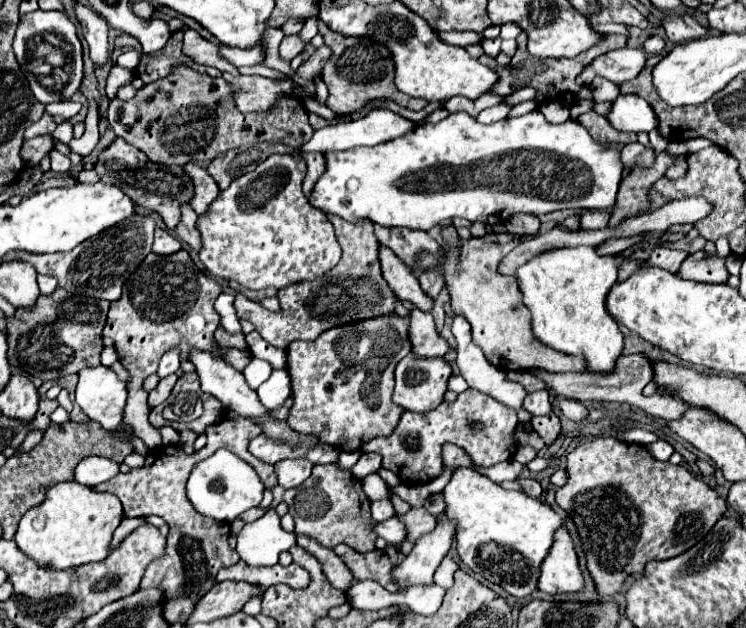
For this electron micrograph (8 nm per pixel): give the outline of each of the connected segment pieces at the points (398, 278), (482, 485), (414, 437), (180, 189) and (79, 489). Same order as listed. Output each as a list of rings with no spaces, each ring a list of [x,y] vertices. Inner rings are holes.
[[[380,244],[378,250],[378,258],[380,258],[380,266],[382,266],[382,276],[388,282],[388,286],[392,288],[392,292],[402,298],[402,300],[410,300],[416,308],[428,312],[432,308],[432,300],[430,296],[426,296],[416,280],[416,276],[408,270],[408,266],[398,260],[398,256],[394,256],[394,252],[390,252],[390,248]]]
[[[454,468],[442,494],[446,500],[444,516],[456,524],[454,538],[462,562],[468,564],[472,572],[500,584],[514,598],[530,596],[536,590],[538,564],[552,544],[554,530],[560,528],[564,520],[540,500],[524,492],[504,490],[470,468]]]
[[[468,388],[466,392],[458,394],[454,402],[442,402],[438,408],[434,408],[432,416],[424,412],[406,410],[390,436],[374,438],[362,450],[380,454],[382,466],[398,474],[402,480],[408,480],[406,484],[422,484],[424,480],[432,480],[440,474],[442,470],[440,450],[444,442],[452,442],[464,448],[476,466],[488,468],[508,460],[514,454],[514,448],[510,450],[510,436],[516,424],[518,418],[512,408],[504,406],[502,402],[494,400],[488,394],[482,394],[480,390]],[[470,422],[482,422],[484,430],[480,432],[470,430],[468,428]]]
[[[116,138],[108,148],[104,148],[96,156],[94,172],[100,176],[100,182],[118,186],[138,206],[160,214],[168,228],[174,228],[178,224],[178,208],[182,202],[188,202],[192,196],[190,180],[182,172],[180,166],[166,166],[166,164],[152,162],[152,160],[148,160],[148,156],[144,156],[138,148],[134,148],[132,144],[128,144],[122,138]]]
[[[76,480],[60,482],[48,490],[42,504],[30,508],[22,516],[14,542],[40,568],[48,570],[64,570],[88,562],[102,562],[108,556],[112,534],[122,518],[122,504],[118,496],[110,492],[96,492],[78,484]],[[30,542],[34,552],[30,552]]]

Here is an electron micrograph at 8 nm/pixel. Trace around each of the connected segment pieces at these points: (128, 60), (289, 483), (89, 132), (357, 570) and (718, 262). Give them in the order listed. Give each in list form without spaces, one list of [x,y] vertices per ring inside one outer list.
[[[128,50],[128,52],[124,52],[124,54],[120,54],[118,56],[118,66],[122,66],[122,68],[134,68],[136,64],[138,64],[138,52],[136,50]]]
[[[298,458],[298,460],[280,460],[274,464],[276,476],[278,476],[278,484],[282,488],[296,488],[300,486],[312,472],[312,462],[306,458]]]
[[[96,102],[88,104],[88,116],[86,116],[86,130],[80,138],[74,138],[68,146],[72,152],[80,154],[80,156],[88,156],[96,142],[98,142],[98,110],[96,110]]]
[[[340,544],[334,548],[334,552],[338,552],[340,558],[346,558],[346,566],[352,570],[354,579],[374,580],[380,582],[388,592],[396,592],[396,584],[392,582],[390,570],[394,568],[394,564],[400,564],[404,560],[404,554],[394,546],[388,550],[374,550],[360,554]]]
[[[704,252],[688,254],[688,258],[680,264],[680,270],[676,272],[680,278],[694,280],[694,282],[706,282],[706,284],[724,284],[728,280],[728,270],[724,266],[724,258],[712,256],[706,258]]]

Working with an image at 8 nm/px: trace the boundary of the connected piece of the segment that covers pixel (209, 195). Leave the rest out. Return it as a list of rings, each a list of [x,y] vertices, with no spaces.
[[[184,164],[182,168],[194,184],[194,196],[190,200],[190,206],[196,210],[196,214],[206,212],[206,208],[210,206],[210,200],[214,200],[214,196],[218,196],[218,192],[220,192],[218,186],[214,184],[214,180],[206,172],[206,168],[200,168],[196,164]]]

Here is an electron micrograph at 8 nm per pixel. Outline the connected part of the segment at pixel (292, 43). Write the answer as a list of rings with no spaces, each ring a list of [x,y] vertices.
[[[296,34],[294,36],[284,36],[284,40],[280,44],[280,58],[290,62],[292,58],[296,58],[304,50],[304,46],[306,46],[306,42],[302,42]]]

